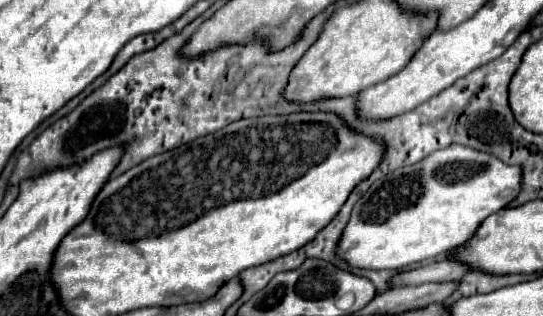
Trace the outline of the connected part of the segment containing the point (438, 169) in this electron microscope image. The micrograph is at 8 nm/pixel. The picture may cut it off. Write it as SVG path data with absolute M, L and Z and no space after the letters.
M463 144L437 150L417 164L389 172L361 196L343 230L339 254L351 266L395 270L451 252L467 244L487 216L519 196L521 174L521 166L503 164L497 156Z

